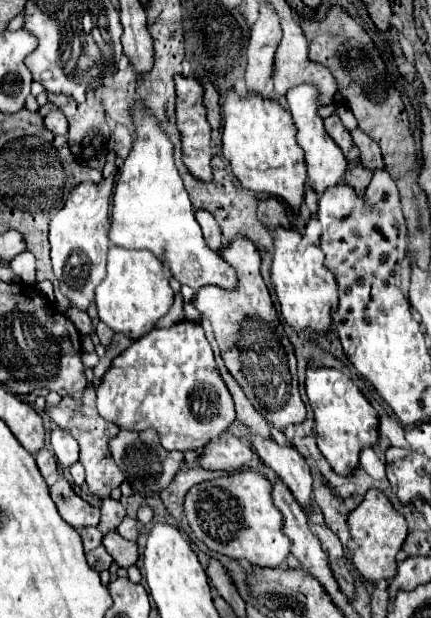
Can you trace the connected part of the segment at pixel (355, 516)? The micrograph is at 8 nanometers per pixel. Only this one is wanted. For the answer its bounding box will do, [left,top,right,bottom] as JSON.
[348,490,408,582]

